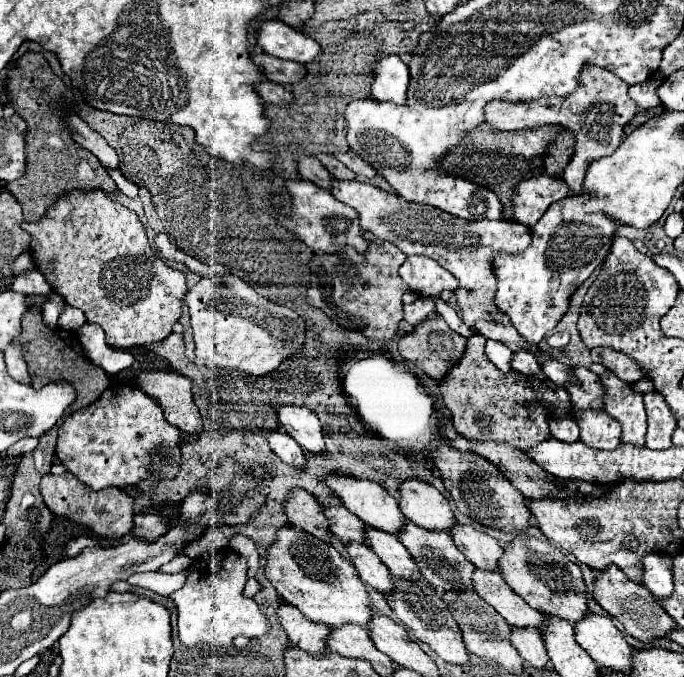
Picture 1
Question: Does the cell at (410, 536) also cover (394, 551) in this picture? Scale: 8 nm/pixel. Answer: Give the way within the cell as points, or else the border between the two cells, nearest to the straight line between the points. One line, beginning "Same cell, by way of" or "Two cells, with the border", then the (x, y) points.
Two cells, with the border (397, 536), (400, 542), (407, 548), (407, 551), (410, 552), (411, 559), (418, 563), (423, 580)

